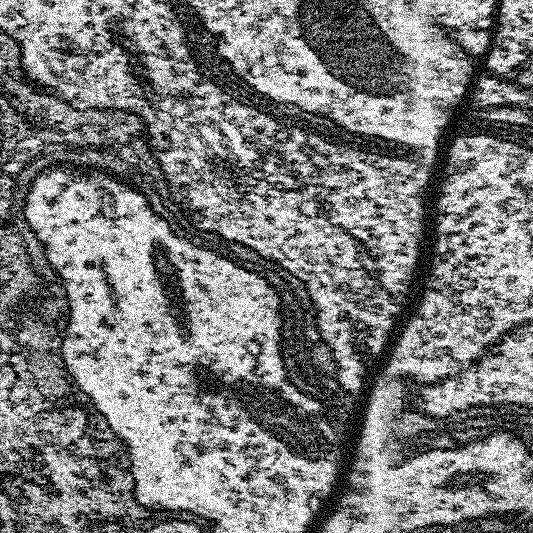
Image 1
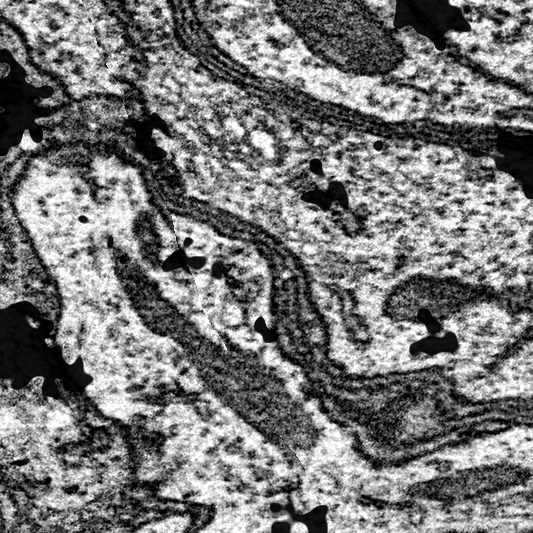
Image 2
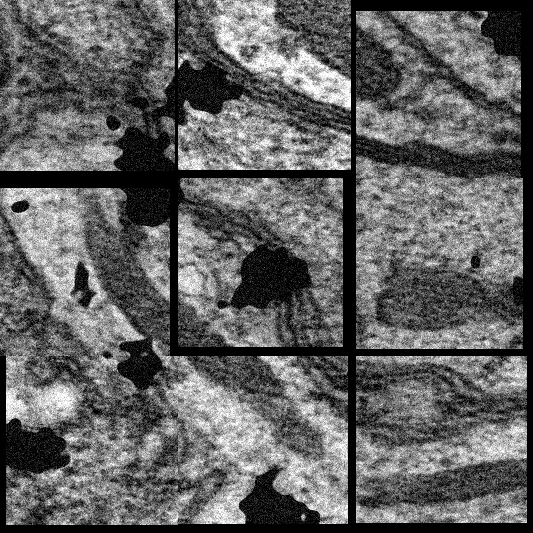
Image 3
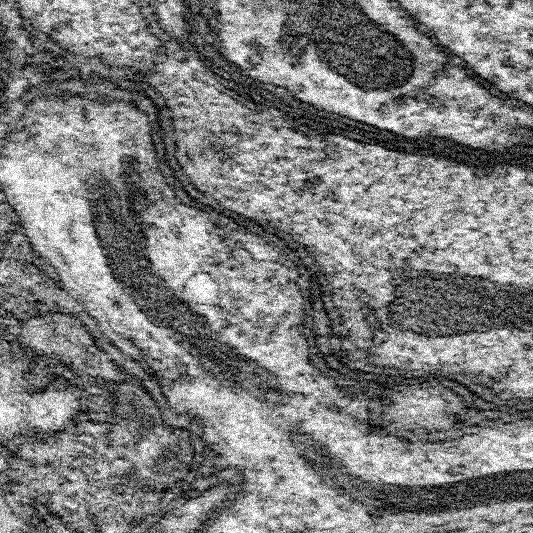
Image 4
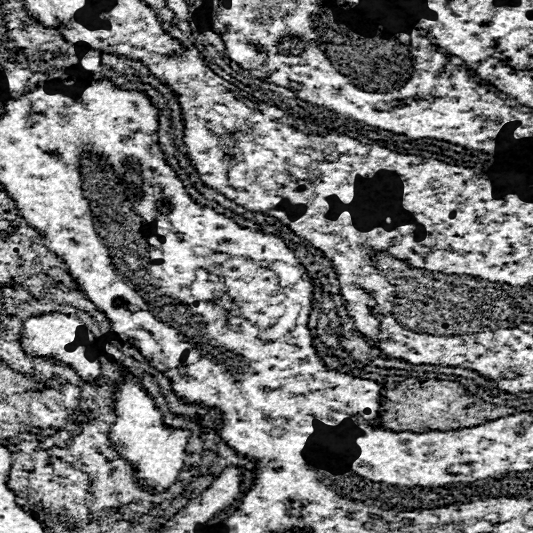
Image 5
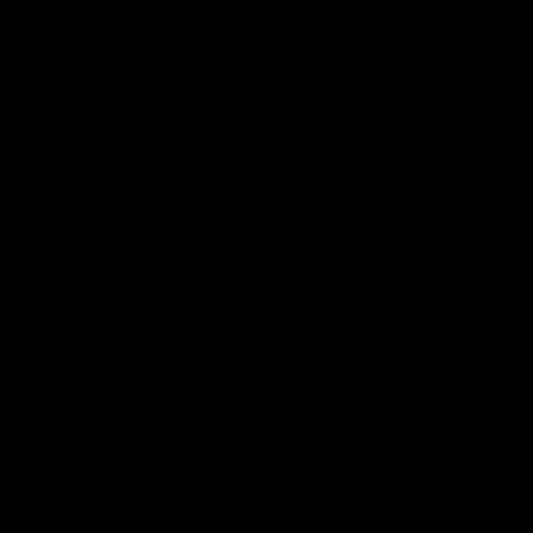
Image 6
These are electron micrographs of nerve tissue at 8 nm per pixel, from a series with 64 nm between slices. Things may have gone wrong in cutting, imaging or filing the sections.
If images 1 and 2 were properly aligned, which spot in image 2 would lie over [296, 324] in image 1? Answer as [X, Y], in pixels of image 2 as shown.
[275, 299]

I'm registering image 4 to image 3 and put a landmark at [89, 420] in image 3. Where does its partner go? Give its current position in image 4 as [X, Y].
[84, 429]

